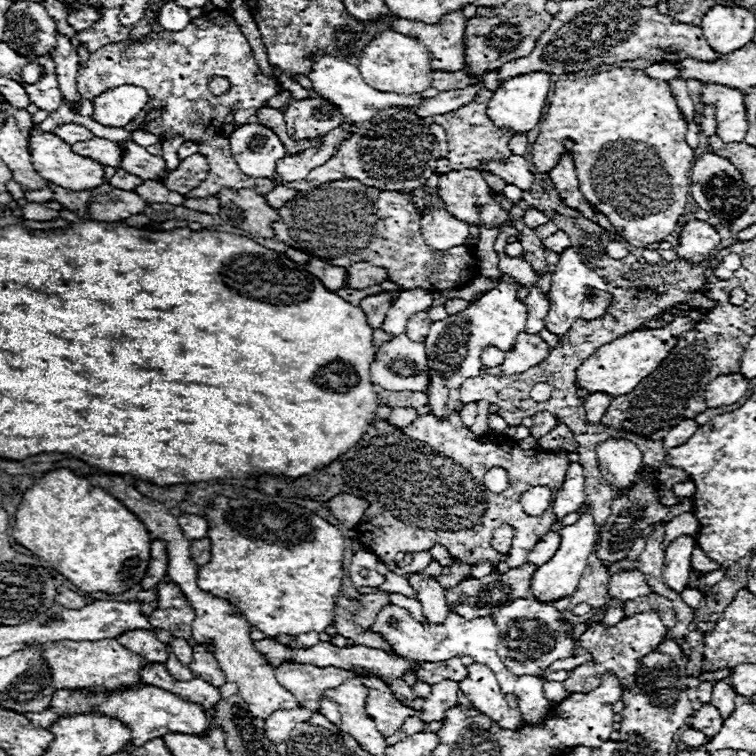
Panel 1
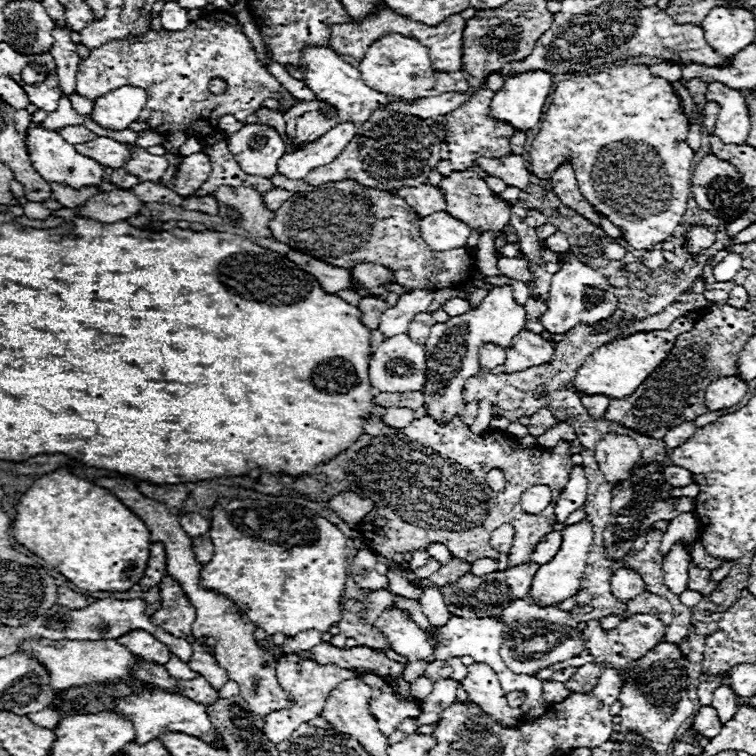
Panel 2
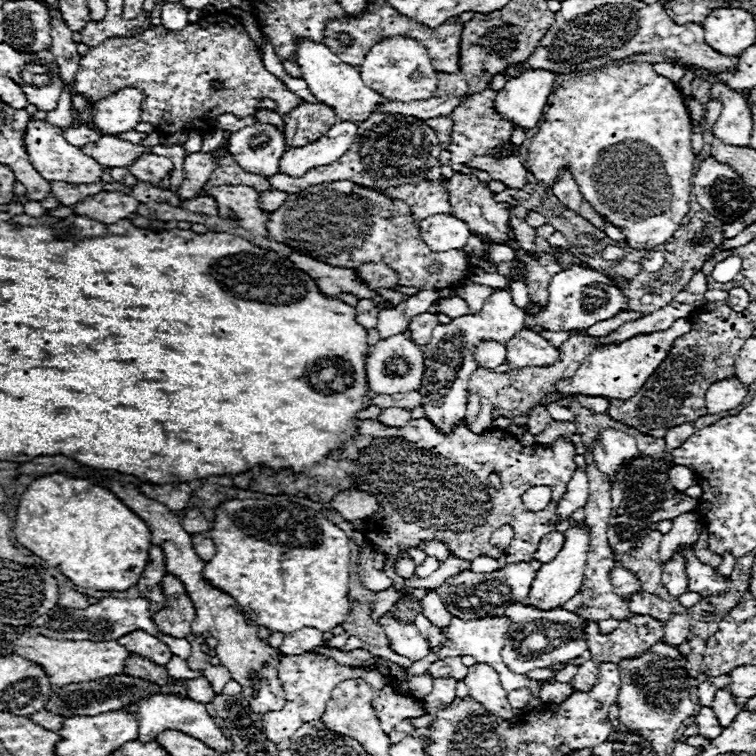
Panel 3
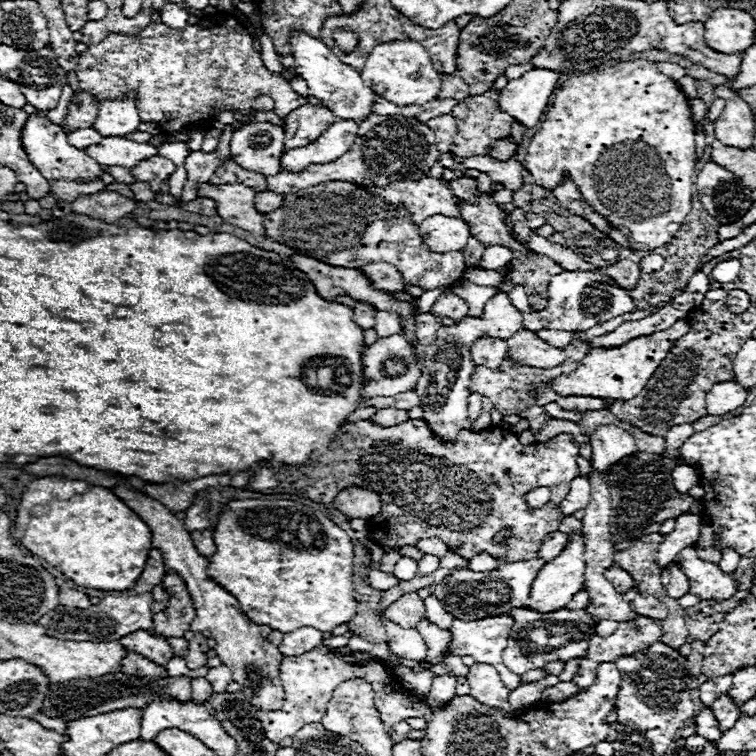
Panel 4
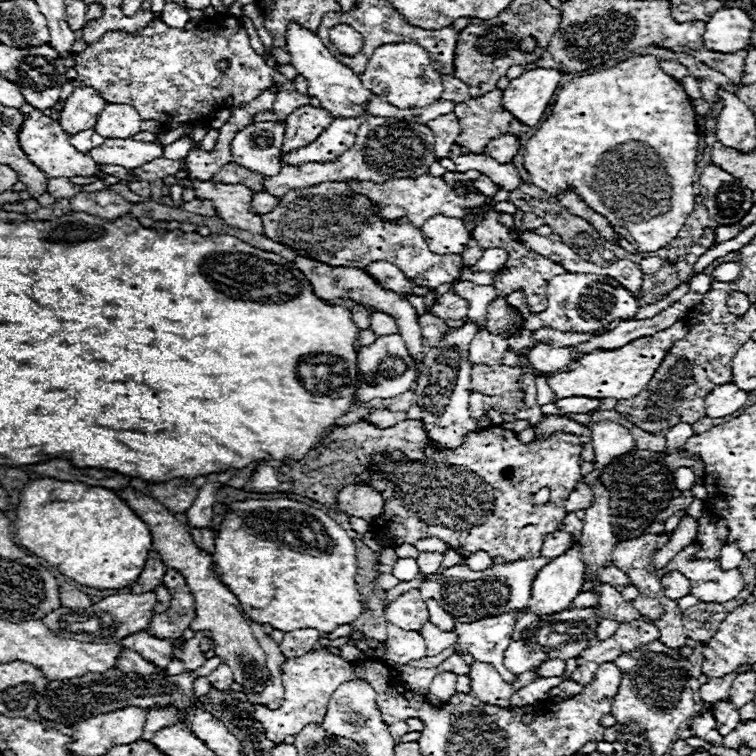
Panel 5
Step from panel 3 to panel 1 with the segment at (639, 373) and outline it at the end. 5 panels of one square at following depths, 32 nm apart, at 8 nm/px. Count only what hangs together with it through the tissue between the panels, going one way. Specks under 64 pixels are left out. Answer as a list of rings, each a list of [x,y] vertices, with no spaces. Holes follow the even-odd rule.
[[[678,316],[666,328],[634,330],[634,332],[622,336],[622,338],[616,338],[614,342],[608,342],[606,346],[600,346],[590,358],[584,360],[582,366],[578,366],[576,386],[588,390],[590,394],[604,392],[604,394],[610,394],[612,398],[622,396],[622,394],[630,394],[670,354],[670,350],[674,348],[678,336],[692,330],[694,324],[696,322],[692,318]]]

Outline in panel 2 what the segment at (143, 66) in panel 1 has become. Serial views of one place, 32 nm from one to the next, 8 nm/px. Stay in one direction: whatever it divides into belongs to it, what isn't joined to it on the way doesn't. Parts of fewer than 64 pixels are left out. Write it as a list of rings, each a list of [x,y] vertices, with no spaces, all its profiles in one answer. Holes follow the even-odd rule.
[[[222,10],[214,12],[212,22],[210,22],[210,26],[206,24],[206,29],[198,28],[196,24],[190,23],[182,31],[172,32],[160,28],[158,32],[161,32],[161,38],[154,38],[154,40],[152,40],[152,32],[148,32],[146,36],[138,36],[138,38],[110,40],[110,42],[102,44],[100,48],[90,50],[88,58],[80,62],[80,68],[76,74],[76,92],[88,100],[96,100],[120,86],[138,86],[138,88],[146,90],[146,94],[148,94],[146,106],[142,110],[142,122],[150,124],[154,128],[154,132],[158,132],[158,134],[174,134],[180,130],[186,136],[196,134],[202,140],[206,140],[208,136],[212,136],[218,130],[218,120],[210,120],[210,116],[216,108],[218,108],[218,118],[224,114],[234,114],[236,120],[246,120],[250,114],[256,114],[262,100],[266,100],[266,98],[278,98],[280,112],[286,112],[296,102],[296,98],[262,66],[262,62],[258,62],[252,42],[244,36],[242,26],[238,24],[238,20],[232,14],[222,12]],[[212,78],[222,78],[228,84],[226,92],[222,92],[220,96],[212,94],[208,88]],[[226,140],[218,142],[216,146],[212,146],[204,152],[210,156],[212,174],[194,196],[208,196],[208,194],[212,194],[212,190],[216,190],[220,186],[250,186],[250,188],[258,190],[260,194],[274,188],[268,178],[258,178],[258,176],[250,176],[250,174],[242,172],[240,166],[236,164],[234,156],[230,154]]]

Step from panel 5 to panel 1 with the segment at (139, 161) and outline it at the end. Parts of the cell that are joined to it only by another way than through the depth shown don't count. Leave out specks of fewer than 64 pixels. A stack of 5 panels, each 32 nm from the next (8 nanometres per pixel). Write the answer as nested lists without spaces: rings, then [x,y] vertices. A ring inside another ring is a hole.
[[[92,138],[86,142],[76,142],[72,144],[72,150],[76,154],[86,154],[94,158],[96,162],[102,162],[102,166],[114,166],[114,168],[120,166],[122,156],[124,156],[124,148],[106,138]]]

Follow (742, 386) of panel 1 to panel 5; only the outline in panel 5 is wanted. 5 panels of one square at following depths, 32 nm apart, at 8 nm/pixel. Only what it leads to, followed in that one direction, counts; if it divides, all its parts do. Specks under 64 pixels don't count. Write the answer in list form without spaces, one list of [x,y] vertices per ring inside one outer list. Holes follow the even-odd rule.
[[[734,384],[716,386],[706,398],[706,416],[708,418],[724,418],[746,404],[748,392],[740,390]]]

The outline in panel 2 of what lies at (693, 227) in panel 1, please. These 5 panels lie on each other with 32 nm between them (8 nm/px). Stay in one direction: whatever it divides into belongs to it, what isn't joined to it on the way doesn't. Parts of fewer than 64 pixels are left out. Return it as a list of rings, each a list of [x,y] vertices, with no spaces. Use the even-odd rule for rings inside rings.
[[[698,226],[692,232],[688,232],[688,250],[690,252],[698,252],[700,248],[710,248],[714,242],[716,242],[714,232],[710,232],[704,226]]]

